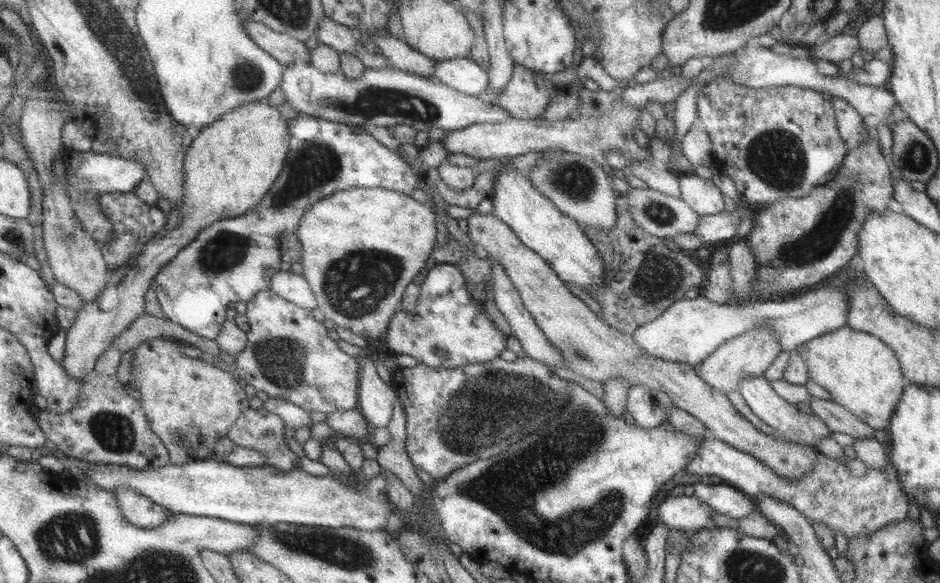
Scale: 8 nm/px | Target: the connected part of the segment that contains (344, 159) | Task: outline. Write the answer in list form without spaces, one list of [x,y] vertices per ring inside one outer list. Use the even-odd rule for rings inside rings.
[[[298,113],[295,118],[288,119],[287,126],[290,132],[289,152],[281,172],[271,188],[261,197],[259,204],[241,213],[239,217],[222,218],[203,228],[154,277],[153,291],[165,318],[197,336],[214,341],[225,320],[229,302],[247,303],[257,292],[269,290],[271,276],[279,272],[281,262],[281,253],[278,252],[279,236],[295,234],[305,209],[315,200],[331,192],[353,187],[379,187],[410,196],[413,189],[421,183],[422,176],[415,163],[407,162],[397,152],[389,150],[369,133],[359,129],[358,125],[341,124]]]

